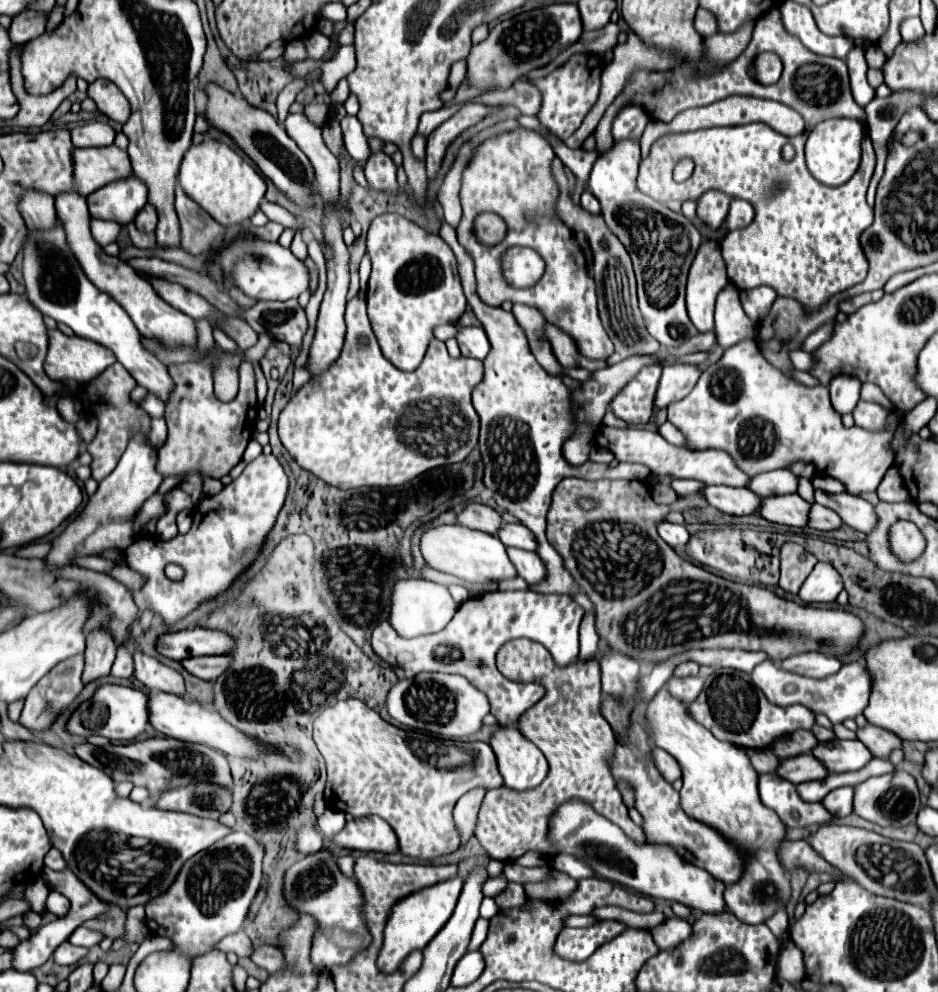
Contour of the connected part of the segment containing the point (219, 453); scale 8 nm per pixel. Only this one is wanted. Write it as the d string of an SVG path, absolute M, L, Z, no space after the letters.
M211 356L207 360L201 360L201 362L171 364L169 366L169 376L173 378L173 392L171 392L171 396L167 400L167 406L165 406L165 420L167 420L167 426L169 426L169 438L167 438L165 446L159 448L157 472L163 478L181 476L181 480L177 482L177 488L183 490L193 500L193 506L197 506L205 498L205 494L203 494L205 478L211 476L211 478L219 480L221 476L229 474L241 462L243 450L247 448L247 444L251 440L253 424L257 420L257 410L255 410L255 404L257 404L255 374L253 374L253 366L249 362L241 364L239 394L231 402L221 402L215 396L215 392L213 392L213 358Z

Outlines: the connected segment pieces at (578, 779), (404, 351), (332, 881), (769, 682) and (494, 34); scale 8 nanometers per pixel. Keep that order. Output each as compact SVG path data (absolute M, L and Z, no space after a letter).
M527 638L509 640L497 652L497 668L503 676L517 682L537 682L545 684L547 694L539 700L529 712L517 720L519 732L541 748L549 762L549 774L539 788L527 792L511 792L501 786L487 790L487 796L481 804L475 838L495 860L517 860L525 852L541 852L543 856L557 856L557 848L549 842L549 826L557 808L571 798L579 798L589 804L597 814L605 816L617 824L625 836L631 836L633 842L645 844L643 828L633 824L627 814L627 808L621 800L619 790L615 788L615 778L611 774L611 756L617 746L617 738L609 722L601 716L601 672L597 658L589 662L573 662L565 668L559 668L543 644L537 644Z
M381 214L371 222L367 232L367 254L373 264L367 290L367 316L371 328L379 340L381 352L399 370L415 370L421 364L429 342L435 338L433 328L459 320L467 306L453 250L439 234L423 230L399 214Z
M329 808L329 810L325 810L323 816L317 818L317 826L325 838L325 844L319 852L305 856L303 860L293 864L285 872L285 898L297 912L301 912L301 914L307 912L309 916L313 916L319 922L321 932L317 932L317 936L313 940L311 960L321 972L331 974L331 970L335 966L349 964L353 960L353 956L357 956L361 950L365 950L371 944L371 934L367 930L367 922L363 916L363 906L365 906L363 890L359 888L355 878L347 878L339 870L333 848L331 848L333 838L345 826L345 814Z
M763 660L761 664L757 664L751 672L751 680L753 684L767 696L769 702L777 704L777 706L791 706L791 704L805 704L809 710L813 710L815 714L821 712L825 714L833 724L835 722L843 722L847 718L855 718L857 714L863 712L863 708L869 702L869 694L871 694L871 672L867 670L865 664L861 662L851 662L851 664L843 664L843 668L837 674L831 674L823 680L815 680L815 678L805 678L799 674L793 674L789 670L783 670L781 666L777 666L771 660Z
M551 4L523 12L515 20L497 22L483 42L473 44L467 56L467 82L477 90L507 90L527 72L551 62L561 48L577 42L581 32L581 16L575 4Z

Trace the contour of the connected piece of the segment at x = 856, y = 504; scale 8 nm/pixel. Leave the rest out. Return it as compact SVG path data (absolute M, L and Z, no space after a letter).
M815 490L815 504L821 504L825 508L835 510L841 520L865 534L871 532L873 526L877 526L877 512L875 506L861 496L853 496L849 492L843 494L827 494L823 490Z

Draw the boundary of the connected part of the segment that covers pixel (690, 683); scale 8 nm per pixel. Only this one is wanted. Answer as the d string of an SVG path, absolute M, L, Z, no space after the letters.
M689 676L689 678L671 678L667 682L667 690L681 702L689 704L697 700L697 696L703 692L703 680L699 676Z

